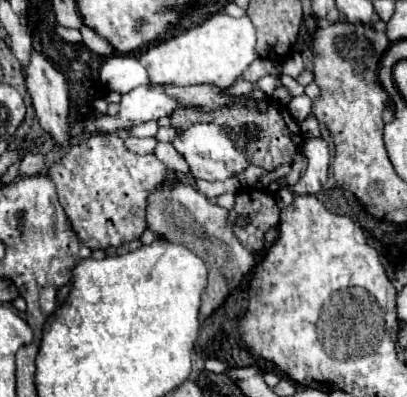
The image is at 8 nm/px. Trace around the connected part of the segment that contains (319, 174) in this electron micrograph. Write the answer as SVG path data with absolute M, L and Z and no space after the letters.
M322 137L306 141L304 157L308 159L306 173L291 189L281 189L277 193L277 203L281 209L290 205L297 195L318 193L328 179L330 149Z

